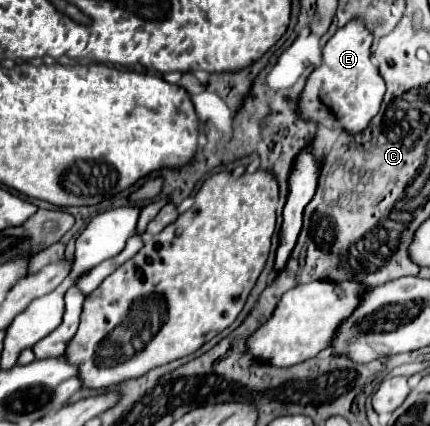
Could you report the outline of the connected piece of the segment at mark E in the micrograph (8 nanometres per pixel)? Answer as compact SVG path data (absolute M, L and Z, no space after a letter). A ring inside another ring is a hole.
M350 22L350 26L340 28L324 46L322 50L322 64L316 66L312 70L312 74L306 80L304 90L298 96L298 104L296 104L296 116L300 120L306 122L314 122L318 126L326 126L326 128L342 128L346 134L356 136L360 132L366 130L366 126L370 124L370 120L378 114L384 92L386 92L386 82L380 76L378 68L370 62L370 46L372 46L372 38L370 32L366 30L366 26L362 26L362 22Z

